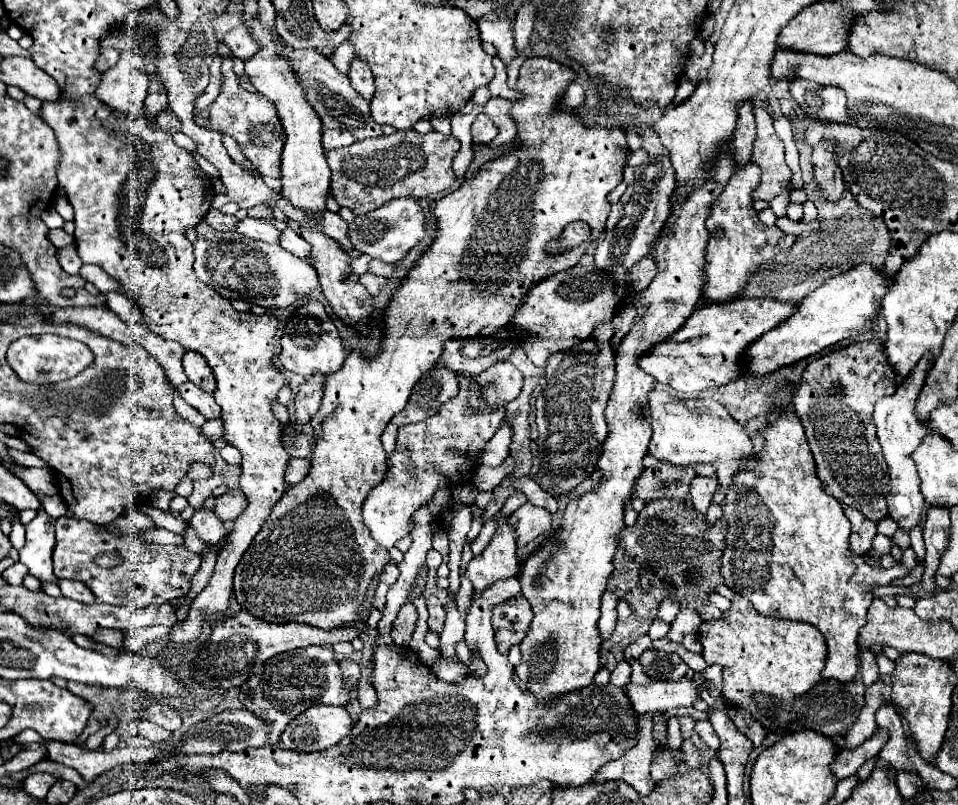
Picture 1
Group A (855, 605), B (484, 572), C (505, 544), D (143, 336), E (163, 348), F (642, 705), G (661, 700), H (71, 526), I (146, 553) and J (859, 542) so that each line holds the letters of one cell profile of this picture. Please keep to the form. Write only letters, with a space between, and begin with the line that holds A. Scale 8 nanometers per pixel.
A
B C
D E
F G
H I
J

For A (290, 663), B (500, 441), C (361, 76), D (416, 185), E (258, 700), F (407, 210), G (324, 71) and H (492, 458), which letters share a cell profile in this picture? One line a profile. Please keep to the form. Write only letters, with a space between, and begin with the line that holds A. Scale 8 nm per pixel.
A E
B H
C
D
F
G

